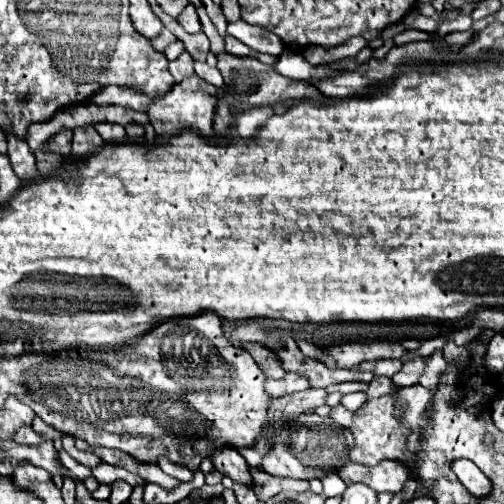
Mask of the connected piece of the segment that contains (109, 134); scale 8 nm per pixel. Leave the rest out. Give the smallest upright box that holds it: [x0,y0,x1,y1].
[96,123,126,139]

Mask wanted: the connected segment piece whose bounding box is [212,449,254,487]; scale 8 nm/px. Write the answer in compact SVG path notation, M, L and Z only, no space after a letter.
M222 449L216 451L216 457L212 457L214 467L224 473L226 477L230 477L232 481L250 487L252 485L252 475L250 475L250 467L246 463L246 459L236 451L236 449Z

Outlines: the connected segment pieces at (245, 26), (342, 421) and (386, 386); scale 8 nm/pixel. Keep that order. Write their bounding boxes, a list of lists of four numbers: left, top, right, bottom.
[[228,21,284,57],[330,407,356,427],[366,375,400,399]]

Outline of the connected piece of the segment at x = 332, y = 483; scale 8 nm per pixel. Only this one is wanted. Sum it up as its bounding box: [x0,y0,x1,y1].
[322,473,346,497]

